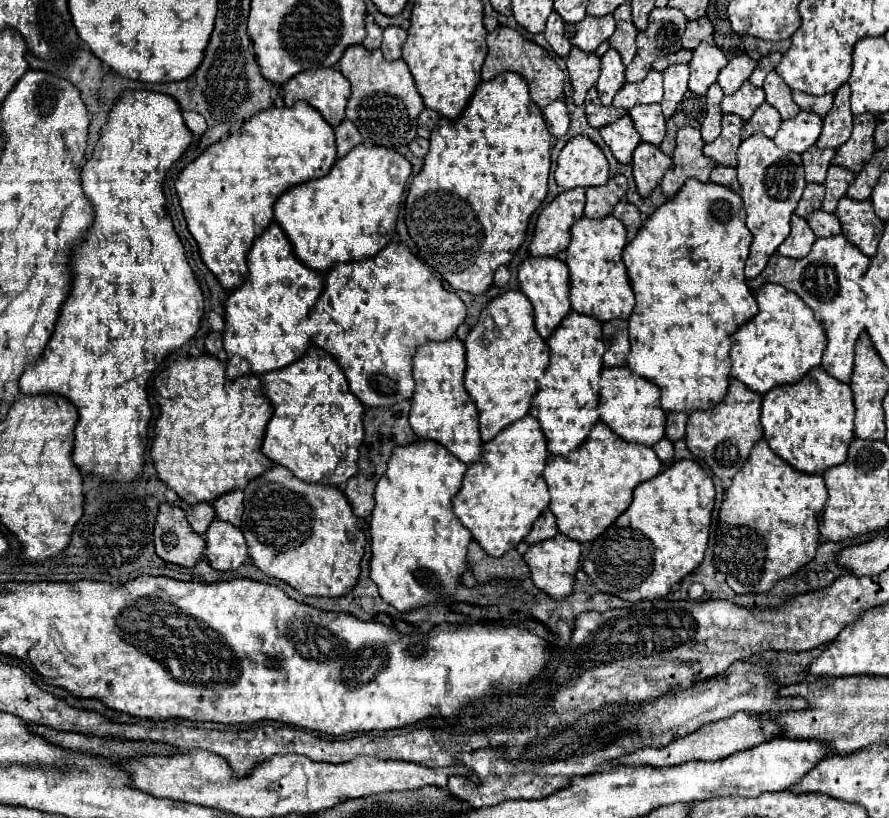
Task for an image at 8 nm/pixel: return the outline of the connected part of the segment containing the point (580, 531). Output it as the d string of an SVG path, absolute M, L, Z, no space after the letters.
M596 422L590 436L576 452L568 456L550 456L544 470L544 480L548 482L548 488L550 488L550 510L556 516L560 532L578 542L596 540L630 506L634 488L654 478L660 470L662 470L662 462L650 446L626 442L620 436L616 436L610 428L606 428L606 424Z

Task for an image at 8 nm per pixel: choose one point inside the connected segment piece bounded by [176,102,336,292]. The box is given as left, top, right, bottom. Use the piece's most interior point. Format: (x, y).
(227, 194)

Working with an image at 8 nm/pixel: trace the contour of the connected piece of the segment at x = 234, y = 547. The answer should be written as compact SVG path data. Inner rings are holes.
M214 520L204 534L206 540L206 560L214 570L228 572L238 570L248 558L248 546L244 534L222 520Z

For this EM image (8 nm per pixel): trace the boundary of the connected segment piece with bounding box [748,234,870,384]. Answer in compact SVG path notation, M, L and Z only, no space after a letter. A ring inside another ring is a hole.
M842 234L830 238L816 238L810 254L806 258L794 260L784 258L782 254L774 254L768 260L768 266L760 276L748 280L752 290L762 288L768 282L780 284L792 292L796 292L820 320L826 330L828 346L824 350L822 368L838 378L840 382L850 382L852 368L854 368L854 344L860 332L866 330L864 324L864 294L858 286L858 280L864 276L866 268L870 266L870 258L864 256L854 244L850 244Z

